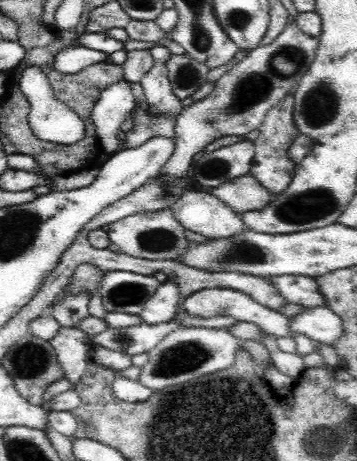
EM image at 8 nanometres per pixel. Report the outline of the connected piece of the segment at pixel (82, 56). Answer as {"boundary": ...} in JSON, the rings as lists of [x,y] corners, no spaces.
{"boundary":[[[69,46],[54,55],[53,67],[63,75],[73,75],[93,63],[109,61],[106,54],[88,47]]]}

